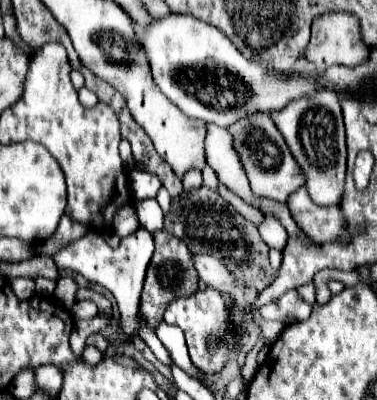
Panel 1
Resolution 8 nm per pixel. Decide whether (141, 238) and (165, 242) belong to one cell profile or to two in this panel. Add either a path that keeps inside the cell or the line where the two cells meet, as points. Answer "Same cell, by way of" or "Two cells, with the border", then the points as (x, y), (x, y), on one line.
Two cells, with the border (139, 310), (141, 292), (145, 281), (146, 271), (148, 270), (148, 265), (150, 264), (150, 261), (152, 260), (152, 255), (155, 251), (153, 234)

